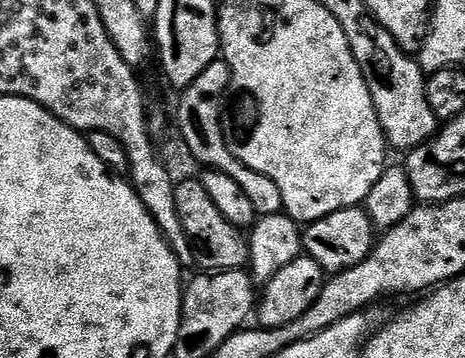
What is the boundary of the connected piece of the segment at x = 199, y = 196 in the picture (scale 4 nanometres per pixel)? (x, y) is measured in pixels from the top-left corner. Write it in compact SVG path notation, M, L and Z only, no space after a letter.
M194 178L194 180L186 180L175 187L174 193L176 194L176 210L180 214L180 222L184 222L184 234L188 234L190 239L190 247L194 250L194 259L200 265L203 264L203 269L213 270L216 272L227 272L233 268L245 269L247 267L249 258L250 258L250 245L248 243L247 237L244 235L243 229L232 226L232 222L228 222L228 218L224 218L224 214L220 214L220 210L216 210L215 204L212 202L212 198L208 198L208 190L204 190L201 179Z

